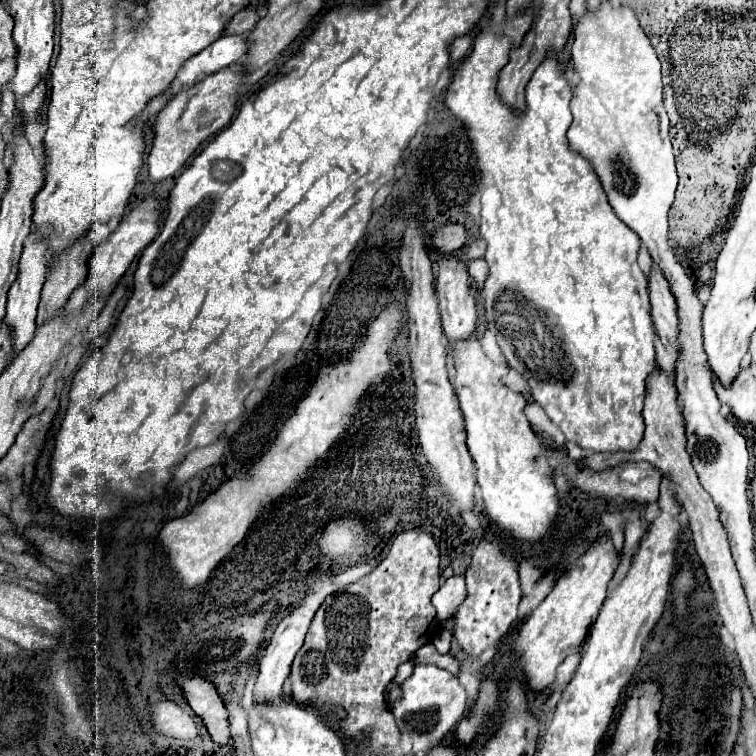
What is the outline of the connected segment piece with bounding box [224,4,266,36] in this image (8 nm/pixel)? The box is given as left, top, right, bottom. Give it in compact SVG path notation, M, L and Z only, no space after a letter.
M266 4L258 6L258 8L244 8L240 10L234 20L230 20L230 24L226 26L224 34L250 34L254 30L254 26L258 24L258 20L266 14Z

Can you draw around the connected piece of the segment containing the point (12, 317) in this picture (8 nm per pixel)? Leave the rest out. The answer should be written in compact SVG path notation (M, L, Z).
M30 232L22 248L22 260L18 260L18 280L14 280L14 284L10 286L10 296L6 304L6 324L12 328L12 334L14 334L12 358L32 340L36 332L34 320L36 320L36 308L40 302L40 290L46 280L46 268L48 268L46 266L46 236L42 236L40 232Z

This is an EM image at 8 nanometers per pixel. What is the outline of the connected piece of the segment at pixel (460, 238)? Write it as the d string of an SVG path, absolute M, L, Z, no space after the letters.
M450 224L450 226L444 226L440 228L436 234L434 234L434 246L440 250L440 252L448 252L448 254L454 254L456 250L460 250L466 242L468 242L468 230L460 224Z

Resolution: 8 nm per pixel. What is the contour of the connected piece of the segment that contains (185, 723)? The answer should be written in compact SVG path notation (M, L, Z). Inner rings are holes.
M174 702L156 704L152 720L154 720L156 730L164 736L180 738L180 740L192 740L198 736L192 716L184 712L180 706L176 706Z

